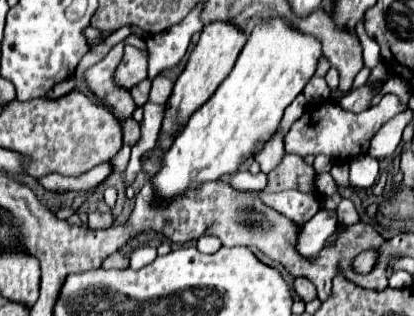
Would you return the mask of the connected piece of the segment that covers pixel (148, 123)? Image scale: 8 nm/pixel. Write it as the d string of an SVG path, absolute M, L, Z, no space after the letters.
M147 102L143 106L143 120L140 125L141 138L131 150L129 163L125 172L125 188L130 186L141 170L141 157L152 151L161 128L164 106Z

